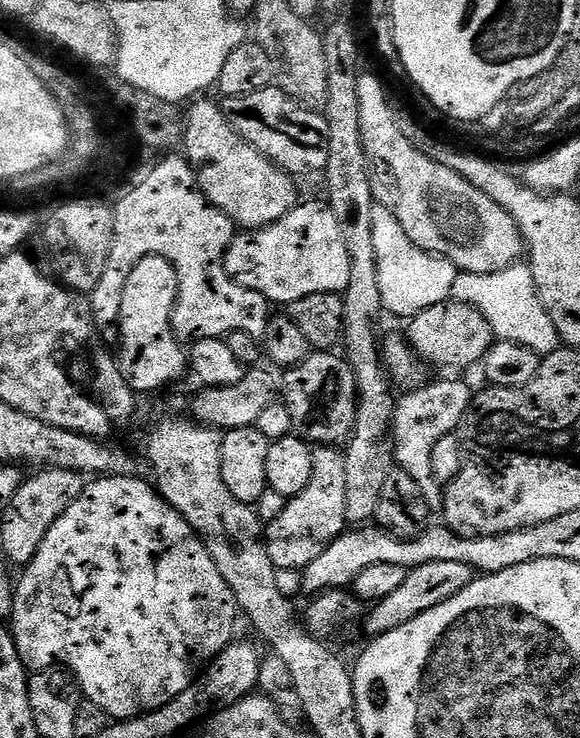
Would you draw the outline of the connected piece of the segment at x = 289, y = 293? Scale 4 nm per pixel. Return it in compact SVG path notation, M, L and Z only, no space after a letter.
M312 200L309 204L297 203L290 214L265 228L244 230L237 235L224 255L224 269L231 280L243 288L262 294L273 305L287 306L306 298L310 294L338 292L343 294L350 286L350 250L346 248L346 238L342 238L342 226L334 218L334 210L327 203Z

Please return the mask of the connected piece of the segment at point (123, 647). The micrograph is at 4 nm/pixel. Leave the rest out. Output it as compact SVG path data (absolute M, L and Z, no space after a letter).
M106 476L93 479L85 487L84 493L54 522L54 526L50 526L46 538L42 538L42 546L38 546L38 554L34 554L34 558L23 569L24 577L18 580L19 587L21 584L24 588L36 588L36 593L32 596L36 608L25 614L25 622L40 632L48 632L51 628L56 632L64 632L60 640L54 641L45 650L45 658L61 660L65 664L61 665L68 670L77 668L80 671L78 687L87 703L98 706L116 722L131 720L144 715L145 712L155 712L163 704L170 703L173 698L184 693L197 679L196 663L200 659L204 659L204 662L215 660L222 649L233 643L232 627L236 624L236 616L238 617L232 588L226 586L226 578L218 574L218 566L214 566L214 558L210 558L206 546L185 522L184 516L169 506L149 481L148 484L140 476Z

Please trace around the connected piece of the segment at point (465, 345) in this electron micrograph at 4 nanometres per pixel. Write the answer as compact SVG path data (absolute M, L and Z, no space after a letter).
M449 298L438 306L430 306L417 316L411 317L412 324L406 331L406 339L413 349L425 361L433 360L440 368L468 368L471 364L479 365L494 343L494 333L490 320L479 312L474 305L463 304L462 301Z

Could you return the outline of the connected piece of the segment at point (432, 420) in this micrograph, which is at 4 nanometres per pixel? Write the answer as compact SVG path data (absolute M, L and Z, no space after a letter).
M436 380L425 388L416 388L404 397L401 395L396 402L392 423L392 440L396 443L395 463L405 472L431 473L434 446L459 429L460 419L468 413L473 399L473 389L468 389L460 380Z

